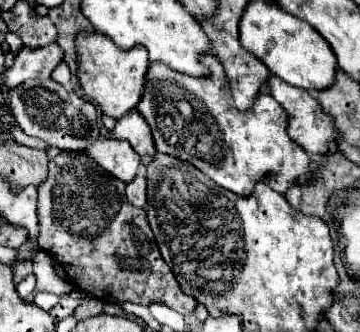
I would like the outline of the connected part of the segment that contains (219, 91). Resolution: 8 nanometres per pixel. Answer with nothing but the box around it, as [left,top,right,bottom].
[137,54,313,196]

